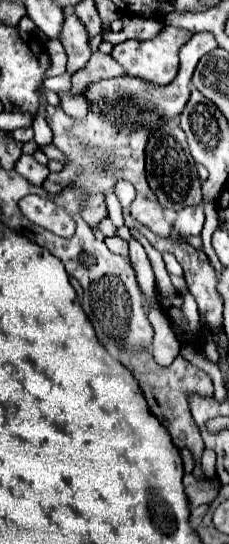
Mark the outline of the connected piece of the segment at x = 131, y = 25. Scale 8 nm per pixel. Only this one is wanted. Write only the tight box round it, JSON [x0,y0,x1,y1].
[104,16,162,44]

